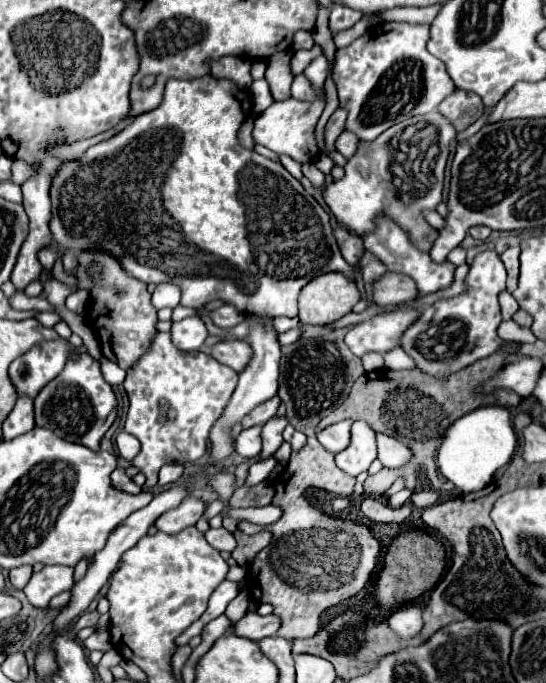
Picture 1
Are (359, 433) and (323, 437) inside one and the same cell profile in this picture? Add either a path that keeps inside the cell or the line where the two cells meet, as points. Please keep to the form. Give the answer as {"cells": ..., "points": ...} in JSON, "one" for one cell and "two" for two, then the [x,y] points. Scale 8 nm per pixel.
{"cells":"two","points":[[335,455],[338,452],[342,452],[342,450],[345,450],[348,447],[348,444],[350,444],[350,428],[352,427],[353,421]]}

